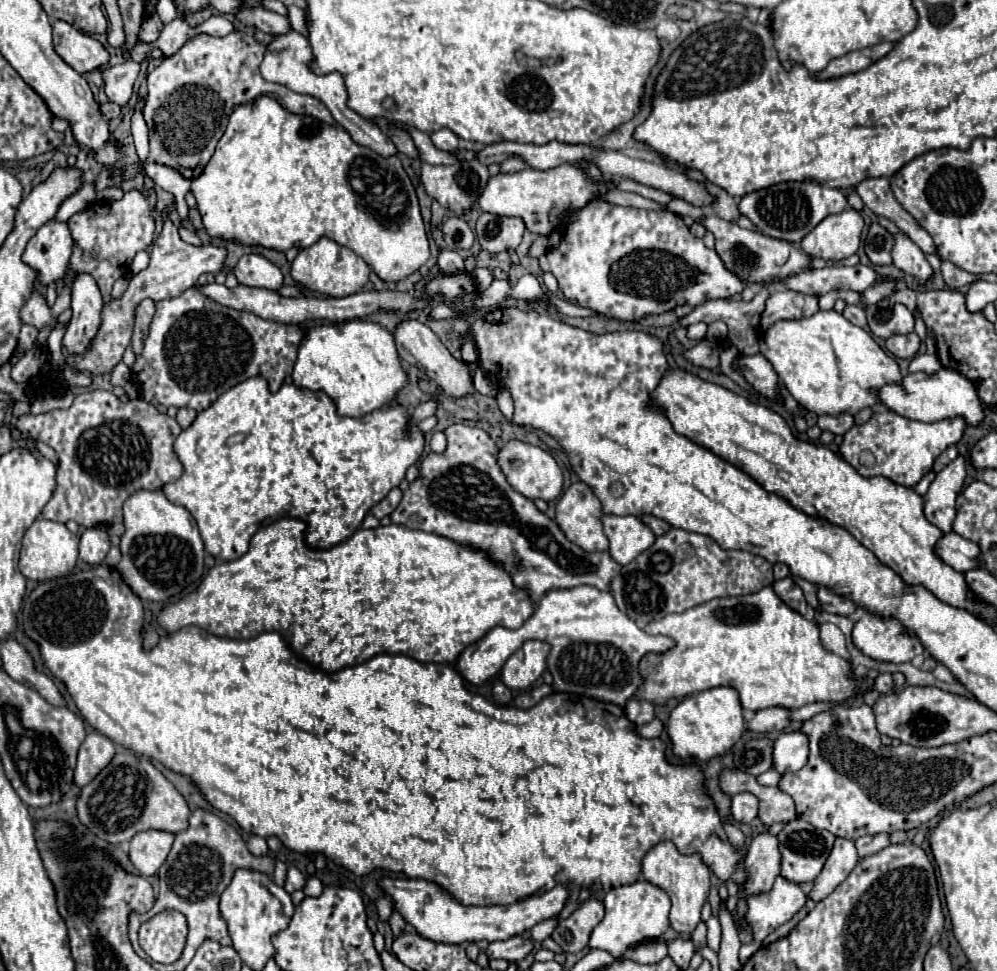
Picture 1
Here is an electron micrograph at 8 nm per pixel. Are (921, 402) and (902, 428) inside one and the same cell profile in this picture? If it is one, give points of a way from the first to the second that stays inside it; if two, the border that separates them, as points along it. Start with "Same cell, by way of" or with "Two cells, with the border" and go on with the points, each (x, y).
Two cells, with the border (883, 408), (895, 412), (895, 414), (900, 414), (905, 418), (921, 422), (938, 422), (954, 418), (955, 416), (962, 416), (966, 420), (966, 425)

